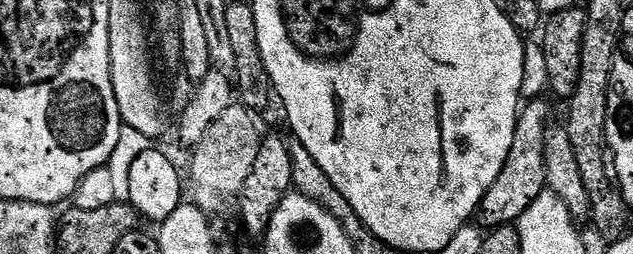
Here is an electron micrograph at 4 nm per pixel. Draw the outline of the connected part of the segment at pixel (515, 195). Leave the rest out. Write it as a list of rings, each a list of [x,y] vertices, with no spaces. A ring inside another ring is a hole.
[[[532,100],[523,105],[516,118],[514,130],[514,146],[510,146],[510,154],[506,154],[506,166],[502,166],[502,174],[494,178],[494,186],[482,198],[478,209],[479,219],[484,219],[488,226],[512,226],[519,221],[522,214],[546,191],[546,166],[543,162],[543,136],[550,125],[548,104],[544,100]]]

